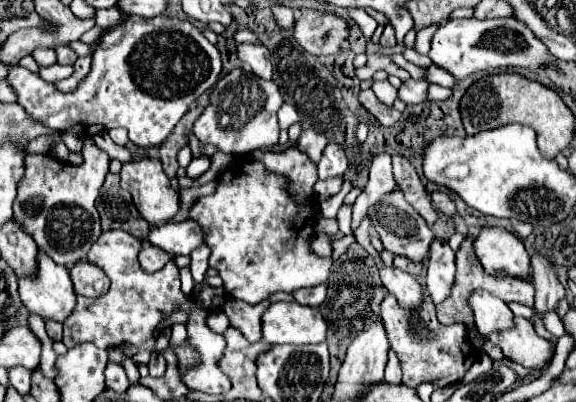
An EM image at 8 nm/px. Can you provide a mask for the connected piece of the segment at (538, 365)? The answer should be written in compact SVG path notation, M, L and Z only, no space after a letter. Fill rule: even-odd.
M515 317L515 329L505 333L493 333L489 341L499 345L503 355L513 363L535 371L545 369L555 355L555 343L539 337L531 321L521 317Z

